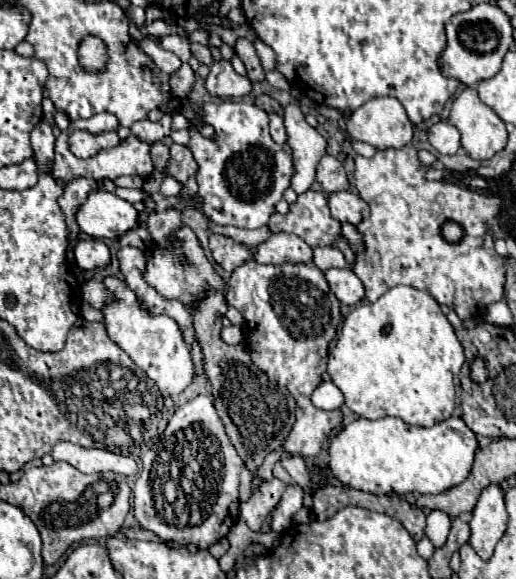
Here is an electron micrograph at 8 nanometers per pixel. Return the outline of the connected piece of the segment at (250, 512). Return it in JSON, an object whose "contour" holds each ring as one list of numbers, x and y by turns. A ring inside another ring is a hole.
{"contour":[[273,478,269,482,263,482,261,488,253,490,253,496,247,500,247,504,241,504,239,516,247,522,251,530,259,530,263,520,271,514,275,504,281,500,287,484]]}

